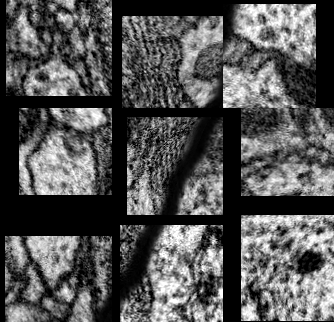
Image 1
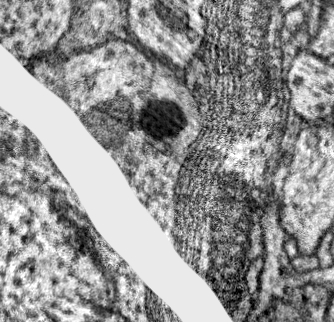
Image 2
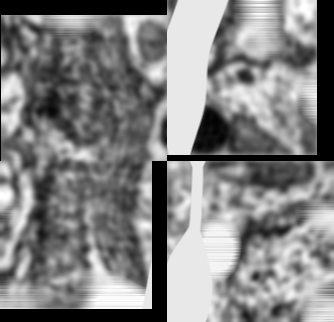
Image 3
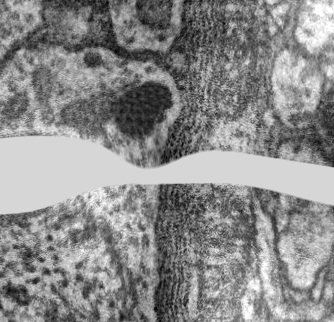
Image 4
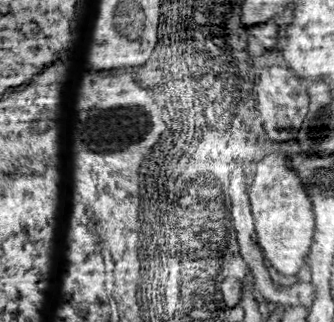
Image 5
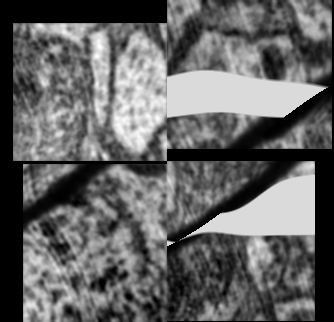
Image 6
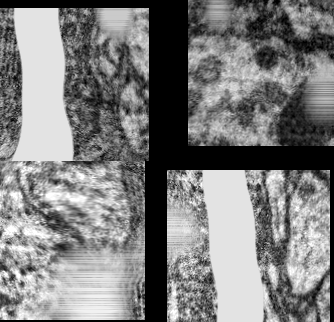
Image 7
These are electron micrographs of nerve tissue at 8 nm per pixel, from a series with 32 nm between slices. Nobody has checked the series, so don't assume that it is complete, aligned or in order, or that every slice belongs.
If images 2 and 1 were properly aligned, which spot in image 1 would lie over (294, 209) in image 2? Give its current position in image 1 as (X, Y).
(67, 252)

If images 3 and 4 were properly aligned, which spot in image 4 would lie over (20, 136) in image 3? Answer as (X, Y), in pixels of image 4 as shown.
(275, 123)

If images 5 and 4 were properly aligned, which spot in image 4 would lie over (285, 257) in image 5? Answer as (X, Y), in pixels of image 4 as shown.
(299, 276)

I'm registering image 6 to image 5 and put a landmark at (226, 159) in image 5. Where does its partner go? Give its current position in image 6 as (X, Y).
(78, 28)

